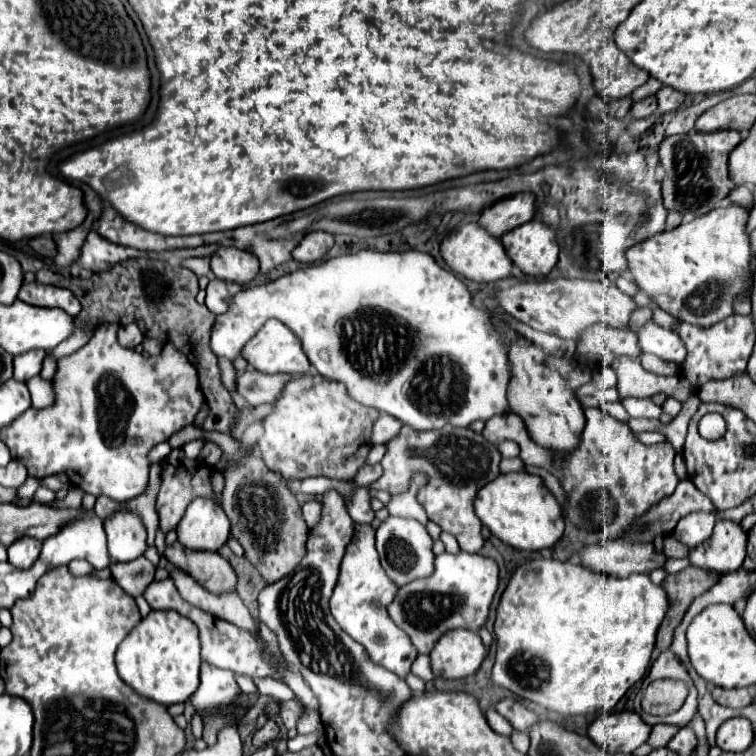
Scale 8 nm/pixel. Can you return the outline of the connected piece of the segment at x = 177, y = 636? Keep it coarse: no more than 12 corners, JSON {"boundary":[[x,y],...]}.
{"boundary":[[152,610],[116,650],[120,678],[164,706],[196,692],[198,626]]}

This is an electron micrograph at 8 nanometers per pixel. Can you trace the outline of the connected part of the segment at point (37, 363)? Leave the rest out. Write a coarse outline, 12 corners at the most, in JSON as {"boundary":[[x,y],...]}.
{"boundary":[[46,352],[14,358],[14,378],[26,382],[42,370]]}

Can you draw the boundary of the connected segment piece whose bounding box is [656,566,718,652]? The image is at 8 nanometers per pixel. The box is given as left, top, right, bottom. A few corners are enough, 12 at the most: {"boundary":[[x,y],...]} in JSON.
{"boundary":[[690,566],[664,580],[670,608],[656,634],[656,650],[670,648],[686,608],[718,576]]}

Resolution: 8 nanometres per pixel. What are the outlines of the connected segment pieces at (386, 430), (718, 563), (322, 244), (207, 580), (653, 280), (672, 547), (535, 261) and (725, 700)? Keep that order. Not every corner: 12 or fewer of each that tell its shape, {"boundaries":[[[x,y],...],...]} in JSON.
{"boundaries":[[[380,414],[372,426],[372,444],[386,444],[402,424]],[[718,520],[714,536],[692,548],[690,566],[718,574],[742,568],[746,532]],[[310,232],[294,248],[294,260],[312,264],[332,246],[330,232]],[[178,540],[164,550],[174,566],[210,592],[236,586],[218,552],[196,552]],[[748,208],[630,246],[636,286],[710,328],[752,288]],[[674,536],[664,538],[666,558],[686,558],[688,550]],[[530,220],[500,240],[528,276],[558,262],[556,230]],[[710,688],[714,700],[742,708],[752,702],[748,688]]]}

